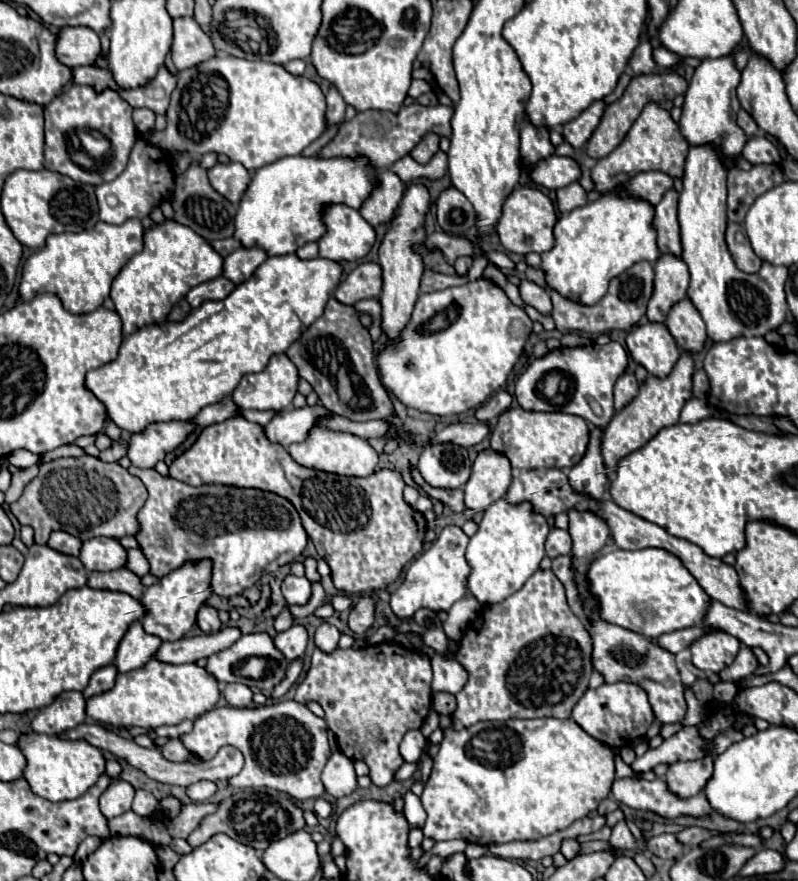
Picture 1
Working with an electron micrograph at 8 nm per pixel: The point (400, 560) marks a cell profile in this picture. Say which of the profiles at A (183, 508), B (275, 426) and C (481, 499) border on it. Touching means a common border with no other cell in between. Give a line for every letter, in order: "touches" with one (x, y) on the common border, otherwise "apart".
A: touches (248, 487)
B: touches (270, 440)
C: apart

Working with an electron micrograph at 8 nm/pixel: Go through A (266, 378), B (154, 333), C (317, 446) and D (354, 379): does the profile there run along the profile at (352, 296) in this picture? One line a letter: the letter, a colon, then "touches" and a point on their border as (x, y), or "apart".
A: apart
B: touches (335, 287)
C: apart
D: touches (340, 301)

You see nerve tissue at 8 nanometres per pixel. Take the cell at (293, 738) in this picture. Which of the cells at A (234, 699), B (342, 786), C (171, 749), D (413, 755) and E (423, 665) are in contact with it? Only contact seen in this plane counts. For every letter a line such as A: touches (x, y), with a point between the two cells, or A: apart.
A: touches (237, 707)
B: touches (322, 772)
C: touches (184, 745)
D: apart
E: touches (299, 701)

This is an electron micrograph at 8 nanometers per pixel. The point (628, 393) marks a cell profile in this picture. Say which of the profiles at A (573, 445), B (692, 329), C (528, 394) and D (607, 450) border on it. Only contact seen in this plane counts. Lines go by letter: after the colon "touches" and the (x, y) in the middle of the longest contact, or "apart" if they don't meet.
A: apart
B: apart
C: touches (613, 389)
D: touches (630, 400)

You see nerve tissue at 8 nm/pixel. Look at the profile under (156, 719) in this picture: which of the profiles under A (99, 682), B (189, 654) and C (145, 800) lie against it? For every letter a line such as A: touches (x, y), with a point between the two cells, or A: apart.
A: touches (106, 690)
B: touches (172, 663)
C: apart

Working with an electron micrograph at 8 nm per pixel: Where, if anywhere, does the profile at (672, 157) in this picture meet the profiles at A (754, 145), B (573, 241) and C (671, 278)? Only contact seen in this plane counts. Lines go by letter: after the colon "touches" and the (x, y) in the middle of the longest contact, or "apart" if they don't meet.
A: apart
B: touches (612, 187)
C: apart

